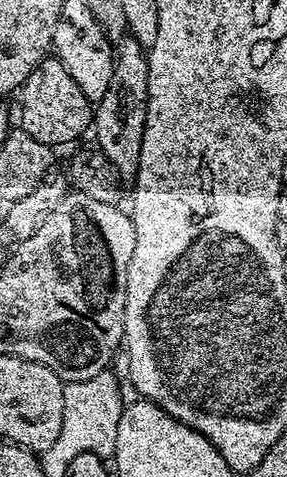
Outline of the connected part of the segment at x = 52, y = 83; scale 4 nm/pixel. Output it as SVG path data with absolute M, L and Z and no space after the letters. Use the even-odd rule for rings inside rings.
M56 57L43 59L30 76L22 82L22 123L21 130L27 131L36 141L58 149L61 143L70 143L81 137L92 127L92 104L84 93L80 93L80 85L72 81L72 73L64 69L64 65Z

